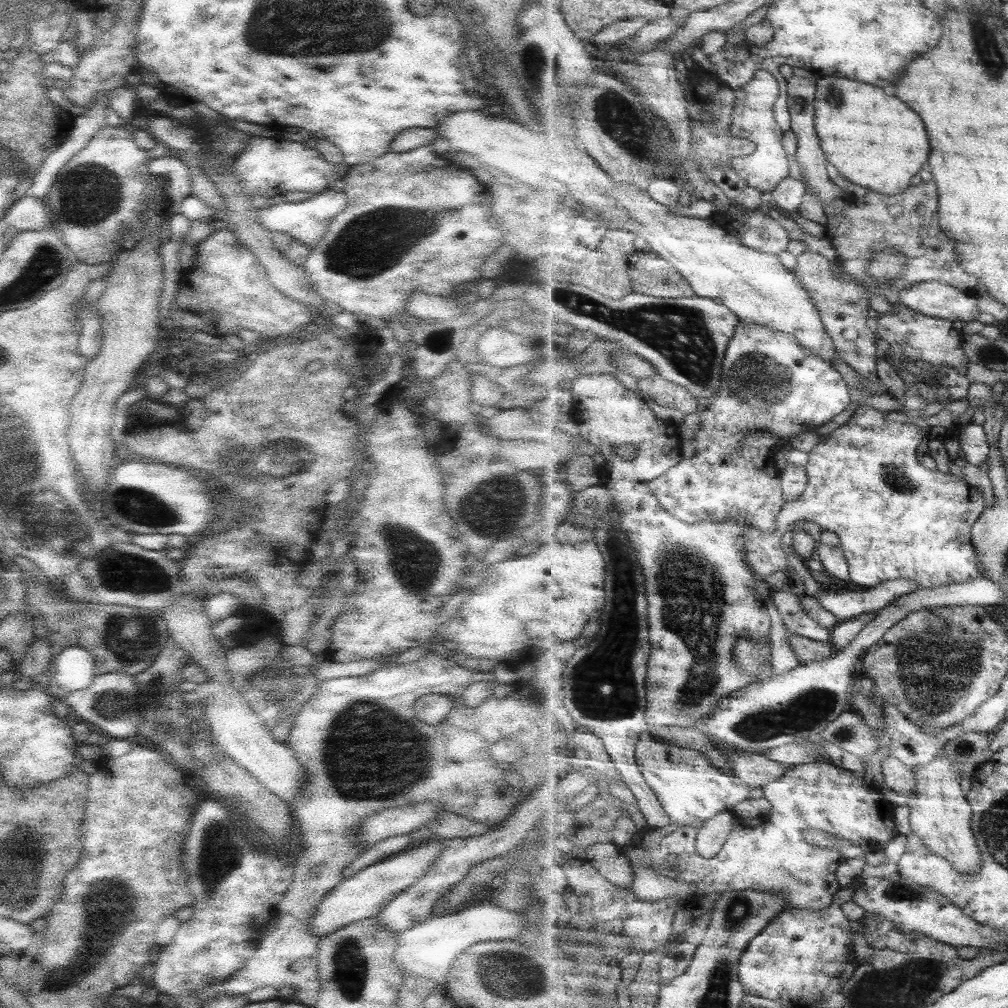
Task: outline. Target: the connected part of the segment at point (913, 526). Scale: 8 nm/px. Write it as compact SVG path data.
M859 406L844 425L819 438L820 442L808 453L807 488L797 500L786 502L778 514L778 529L770 533L749 526L744 532L746 561L759 580L765 581L774 572L788 570L790 562L781 548L781 538L798 520L815 522L822 530L836 534L849 563L849 581L857 589L900 578L916 582L919 589L928 589L969 582L982 576L971 535L972 526L986 509L985 497L979 488L967 484L957 475L929 470L919 462L917 455L923 450L926 439L917 424L893 422L875 408Z

